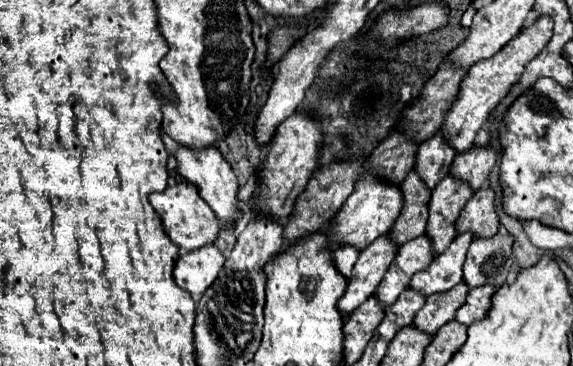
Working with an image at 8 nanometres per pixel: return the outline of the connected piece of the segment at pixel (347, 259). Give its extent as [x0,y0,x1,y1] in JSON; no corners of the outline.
[334,248,360,278]

